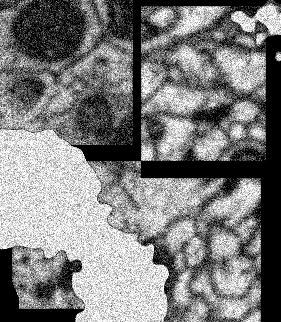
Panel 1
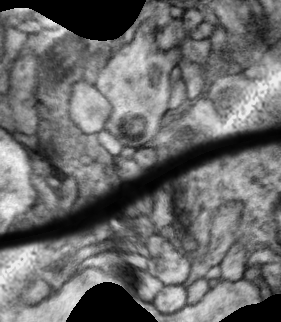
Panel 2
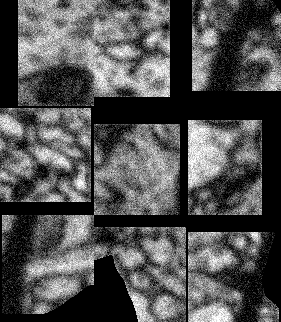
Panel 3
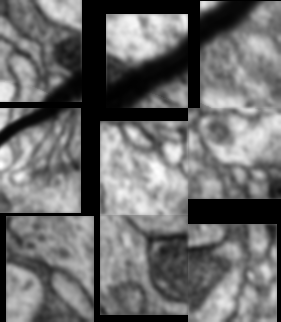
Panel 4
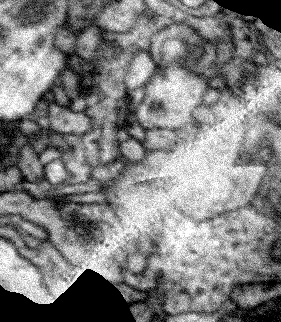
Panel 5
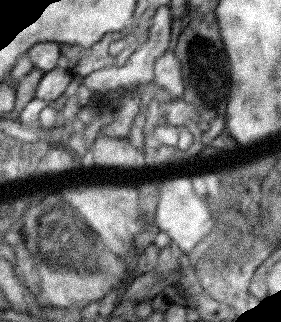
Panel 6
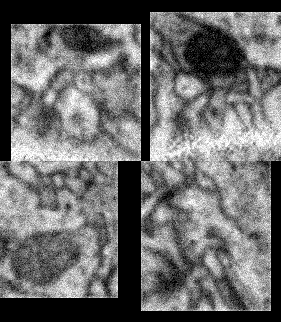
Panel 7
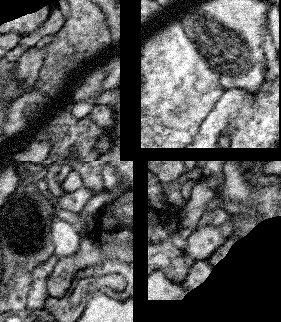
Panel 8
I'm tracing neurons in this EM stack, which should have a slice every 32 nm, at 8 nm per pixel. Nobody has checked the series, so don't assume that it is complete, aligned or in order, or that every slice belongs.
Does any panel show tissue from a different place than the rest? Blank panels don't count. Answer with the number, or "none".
1

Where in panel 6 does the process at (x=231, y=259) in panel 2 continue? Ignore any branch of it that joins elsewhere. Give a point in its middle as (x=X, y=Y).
(x=3, y=99)

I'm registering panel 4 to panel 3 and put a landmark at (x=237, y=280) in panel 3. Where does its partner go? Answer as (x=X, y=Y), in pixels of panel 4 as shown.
(x=265, y=75)

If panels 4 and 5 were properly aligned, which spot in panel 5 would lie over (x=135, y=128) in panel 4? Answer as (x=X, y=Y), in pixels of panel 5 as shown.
(x=100, y=167)

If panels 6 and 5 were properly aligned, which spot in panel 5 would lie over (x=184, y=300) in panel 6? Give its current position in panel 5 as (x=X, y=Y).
(x=251, y=73)

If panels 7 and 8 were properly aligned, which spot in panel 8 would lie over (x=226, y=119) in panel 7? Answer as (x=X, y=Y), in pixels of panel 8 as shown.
(x=74, y=187)

